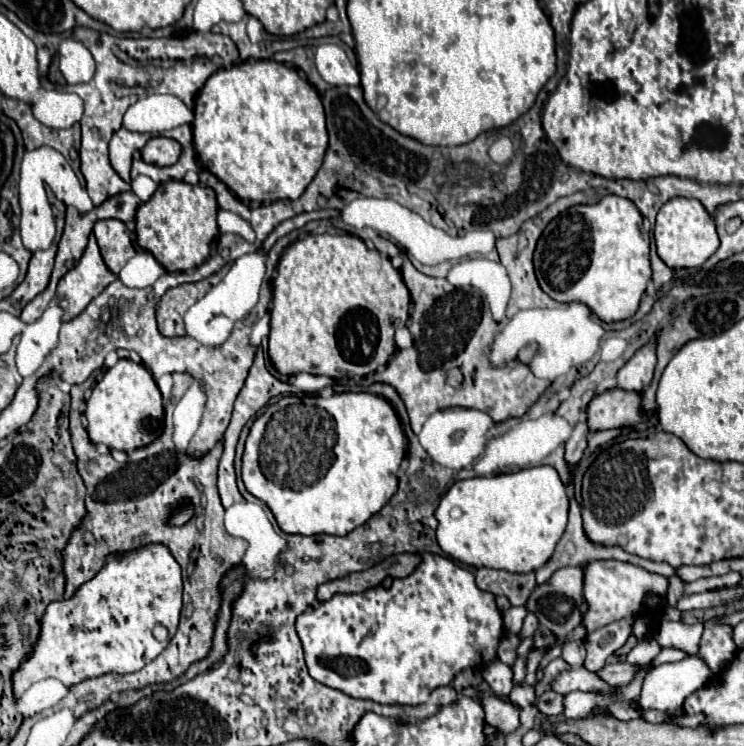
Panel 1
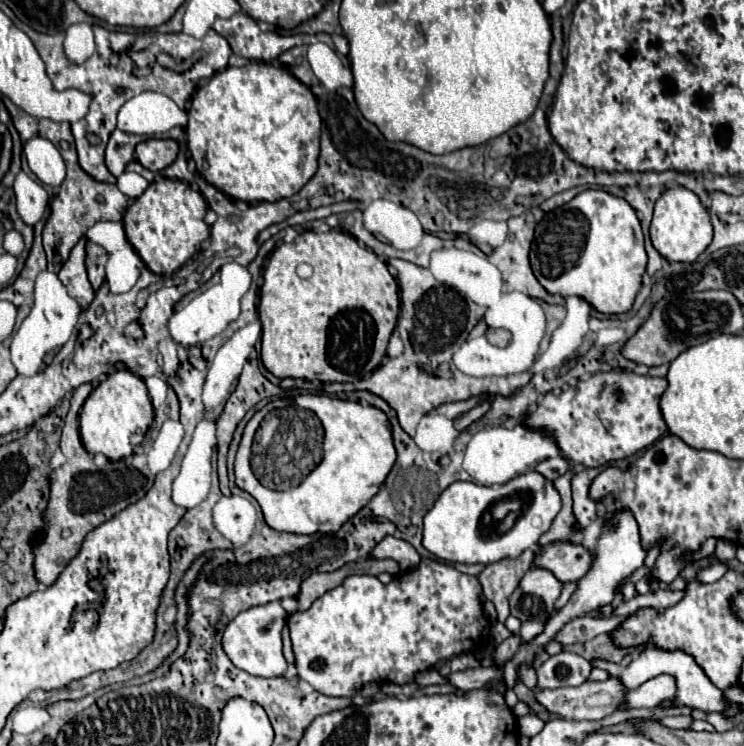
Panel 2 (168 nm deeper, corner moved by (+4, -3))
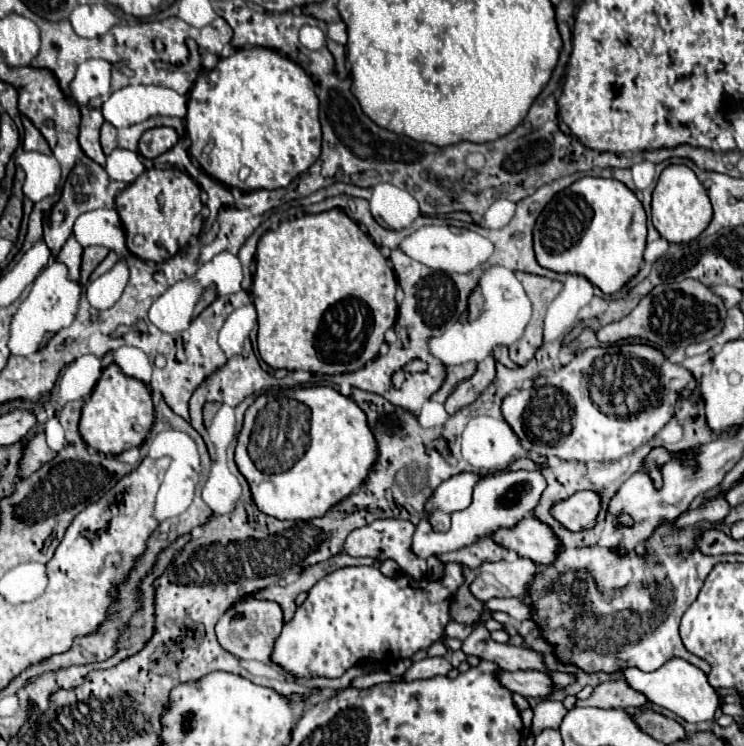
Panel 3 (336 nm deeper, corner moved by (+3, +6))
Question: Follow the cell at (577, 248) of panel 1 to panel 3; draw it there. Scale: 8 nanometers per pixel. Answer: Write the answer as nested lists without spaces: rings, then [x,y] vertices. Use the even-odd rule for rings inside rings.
[[[583,177],[557,193],[537,217],[533,245],[537,263],[555,273],[577,273],[605,295],[621,291],[643,263],[647,217],[641,201],[617,179]]]

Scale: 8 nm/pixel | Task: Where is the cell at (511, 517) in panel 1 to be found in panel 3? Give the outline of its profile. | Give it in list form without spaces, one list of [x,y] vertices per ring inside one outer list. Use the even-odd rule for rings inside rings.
[[[507,471],[507,473],[483,477],[473,487],[473,501],[469,509],[453,513],[449,531],[439,533],[429,525],[429,517],[421,519],[413,535],[413,553],[427,559],[431,555],[441,555],[441,553],[457,551],[461,547],[469,547],[479,539],[493,537],[497,529],[513,529],[513,525],[517,525],[521,517],[531,517],[535,513],[535,507],[539,505],[543,491],[545,491],[545,477],[541,477],[541,471]],[[511,489],[519,489],[521,495],[515,501],[505,501],[507,491]]]

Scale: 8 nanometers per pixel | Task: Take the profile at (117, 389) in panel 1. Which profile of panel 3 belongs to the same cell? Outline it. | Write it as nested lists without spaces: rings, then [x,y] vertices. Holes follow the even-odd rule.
[[[111,363],[103,369],[91,397],[83,405],[81,421],[79,421],[79,433],[85,439],[85,443],[99,453],[105,455],[119,455],[121,451],[141,445],[147,433],[153,425],[153,401],[149,387],[135,379],[121,373],[121,369]]]

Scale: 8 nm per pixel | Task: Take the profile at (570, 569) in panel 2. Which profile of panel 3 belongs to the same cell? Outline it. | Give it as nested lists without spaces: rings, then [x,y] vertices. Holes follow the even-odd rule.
[[[525,517],[513,529],[499,529],[493,539],[539,565],[553,565],[561,547],[561,541],[553,529],[537,517]]]

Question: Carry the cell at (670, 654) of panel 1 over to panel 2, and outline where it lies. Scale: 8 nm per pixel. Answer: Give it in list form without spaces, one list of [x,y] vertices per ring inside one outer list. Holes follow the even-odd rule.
[[[616,678],[606,682],[584,682],[576,688],[554,688],[534,692],[536,700],[552,714],[570,720],[602,720],[624,700],[626,690]]]

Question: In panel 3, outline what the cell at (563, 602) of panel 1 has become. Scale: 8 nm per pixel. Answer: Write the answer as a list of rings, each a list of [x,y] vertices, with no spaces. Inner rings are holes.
[[[529,559],[483,563],[481,573],[471,585],[471,593],[487,603],[493,597],[529,599],[529,585],[537,575],[537,565]]]

